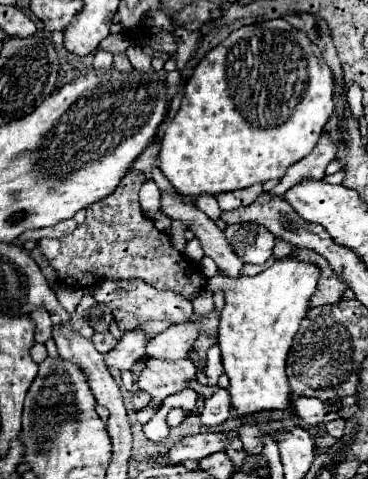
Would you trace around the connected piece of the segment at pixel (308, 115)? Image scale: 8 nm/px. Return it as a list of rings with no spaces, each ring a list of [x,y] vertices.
[[[281,18],[243,26],[215,46],[193,70],[181,108],[161,138],[159,168],[177,194],[191,198],[201,194],[217,196],[271,178],[279,180],[291,164],[313,150],[331,112],[333,74],[307,34]]]

